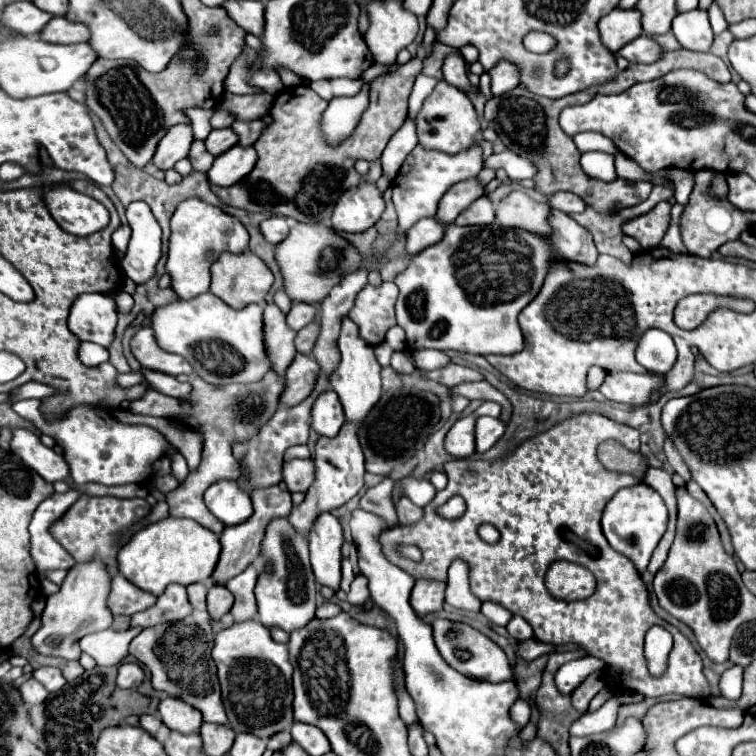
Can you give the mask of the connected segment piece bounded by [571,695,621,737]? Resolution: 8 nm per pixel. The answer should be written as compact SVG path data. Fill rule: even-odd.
M613 695L611 699L605 701L605 705L595 711L595 713L583 713L573 725L571 733L575 737L585 737L585 735L595 735L603 731L611 731L617 725L617 713L619 713L619 699Z

